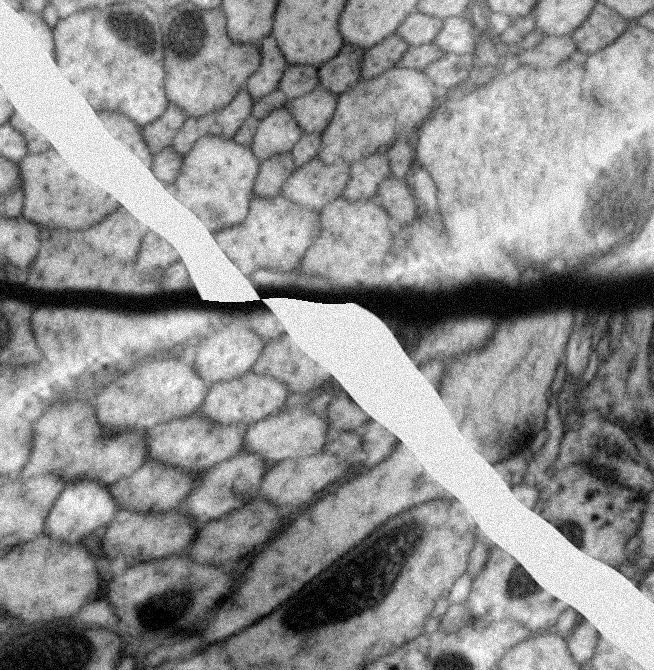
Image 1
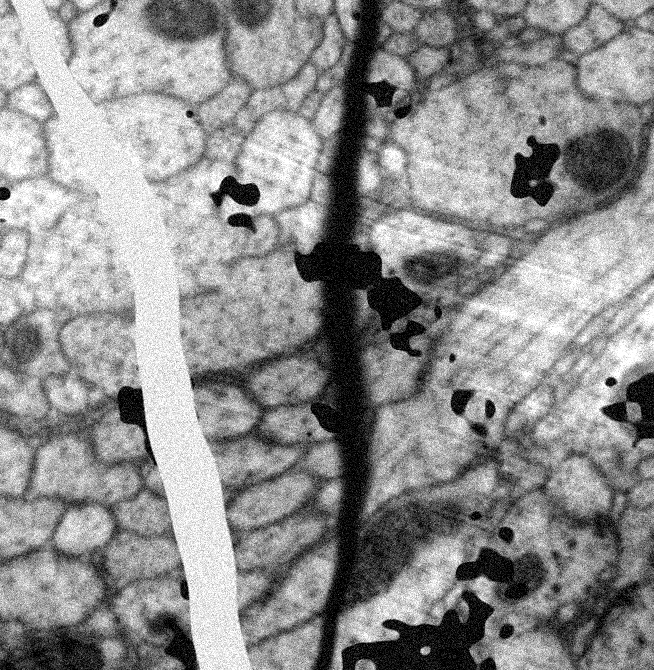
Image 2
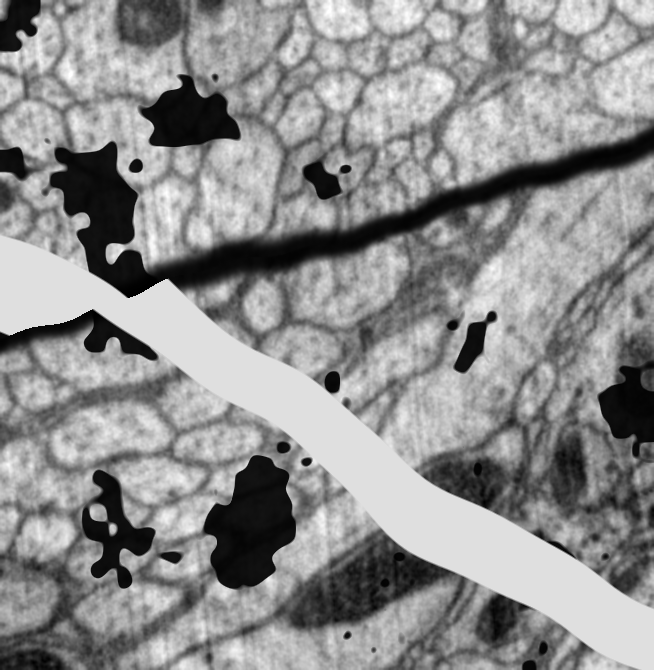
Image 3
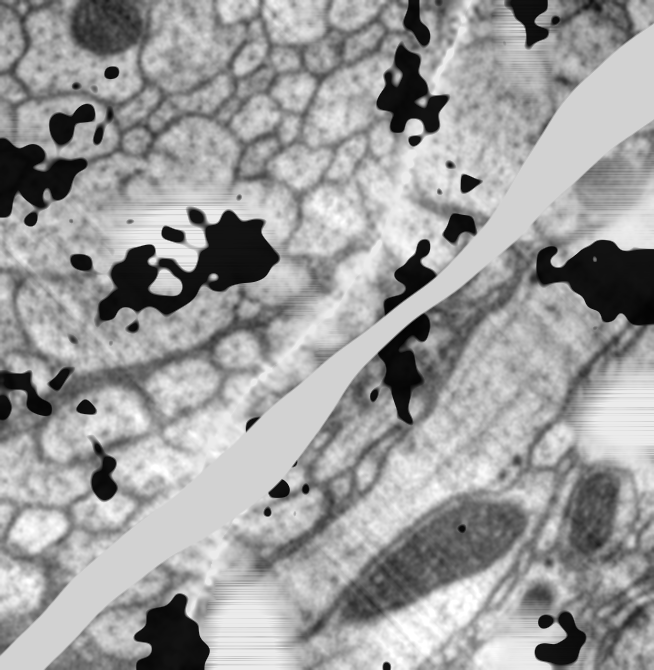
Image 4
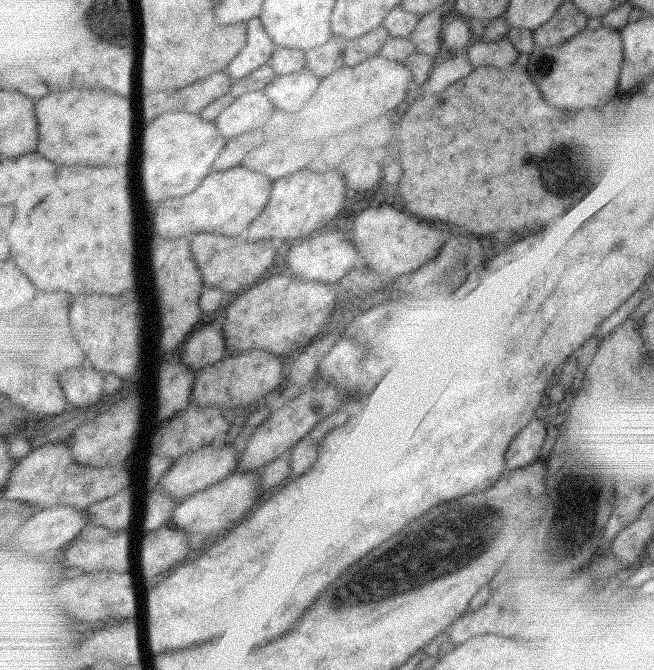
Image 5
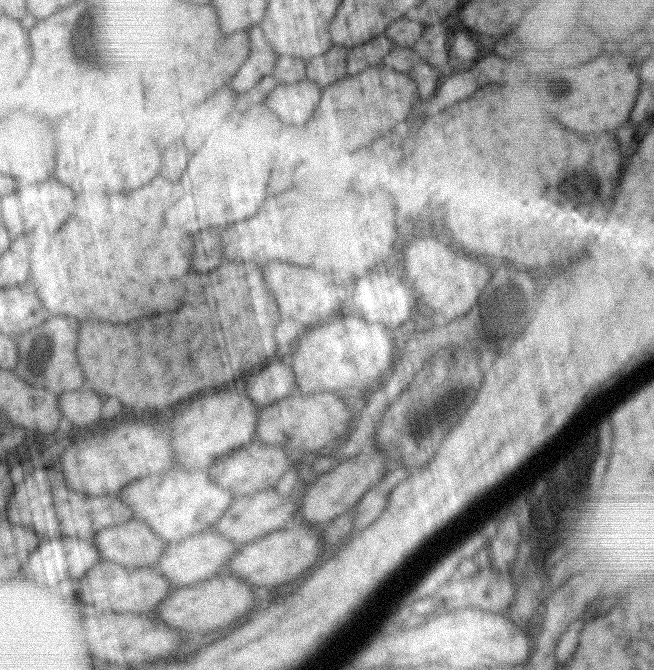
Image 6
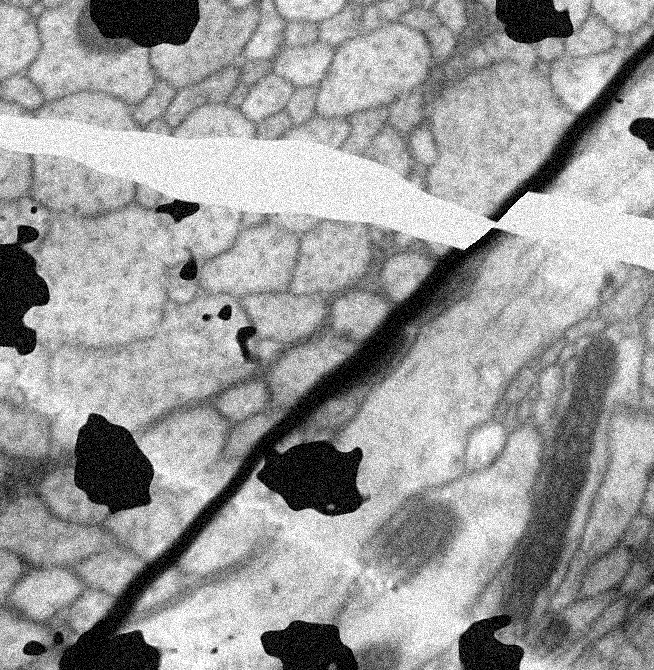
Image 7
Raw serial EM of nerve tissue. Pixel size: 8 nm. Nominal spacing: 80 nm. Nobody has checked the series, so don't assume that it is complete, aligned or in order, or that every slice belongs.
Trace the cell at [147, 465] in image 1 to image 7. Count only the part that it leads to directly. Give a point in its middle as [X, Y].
[117, 572]

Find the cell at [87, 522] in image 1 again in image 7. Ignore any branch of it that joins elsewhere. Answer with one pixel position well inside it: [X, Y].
[38, 596]

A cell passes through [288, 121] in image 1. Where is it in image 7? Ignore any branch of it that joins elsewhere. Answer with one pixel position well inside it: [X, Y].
[268, 96]

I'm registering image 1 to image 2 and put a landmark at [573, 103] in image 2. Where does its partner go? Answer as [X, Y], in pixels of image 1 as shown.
[576, 118]

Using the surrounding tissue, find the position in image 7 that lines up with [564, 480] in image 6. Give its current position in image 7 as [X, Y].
[551, 516]

